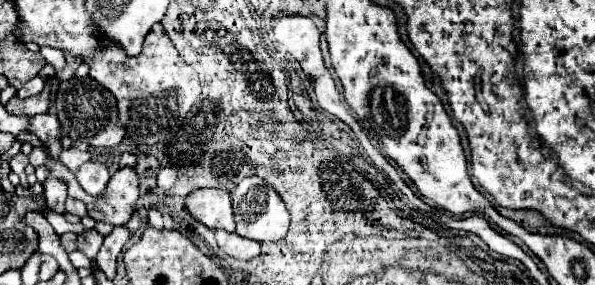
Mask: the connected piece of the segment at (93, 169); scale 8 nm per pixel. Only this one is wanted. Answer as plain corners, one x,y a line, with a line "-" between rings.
87,161
87,163
83,163
83,165
77,169
75,177
77,177
79,185
81,185
87,193
99,195
99,193
107,187
111,175
109,175
109,171
107,171
107,167
105,167
103,163

